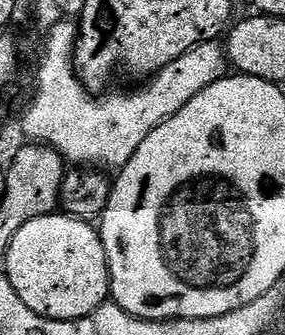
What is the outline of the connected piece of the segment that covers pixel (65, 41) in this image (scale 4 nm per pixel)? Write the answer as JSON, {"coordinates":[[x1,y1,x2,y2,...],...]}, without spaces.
{"coordinates":[[71,19,61,20,52,29,46,30,45,36,47,46,39,61,35,98,23,113,23,133,28,142,51,146,62,155,64,162,71,164,72,161,75,167,106,167,111,171,122,169,158,125,181,111,189,99,201,95,205,87,217,83,229,73,224,46,204,43,166,65,154,77,144,80,140,84,143,86,132,93,107,91,102,95,92,95,75,76,73,58,75,38,79,36,78,24]]}

